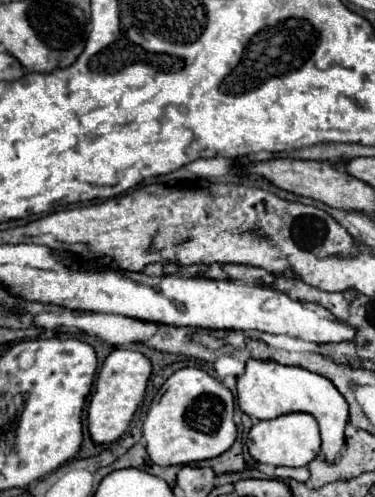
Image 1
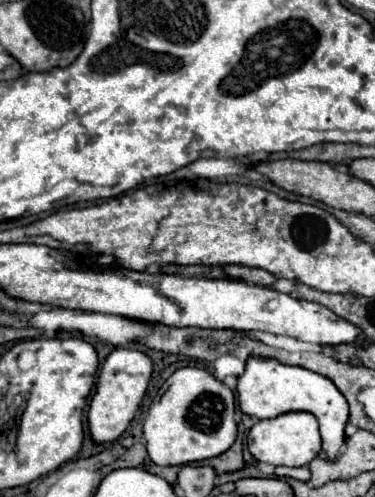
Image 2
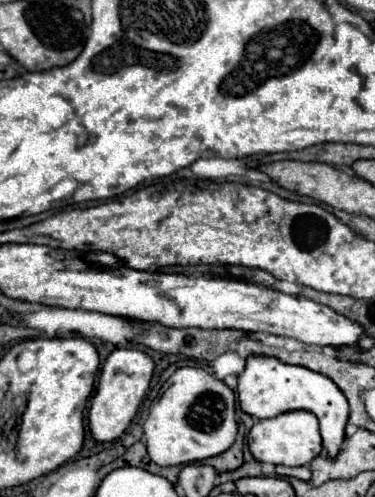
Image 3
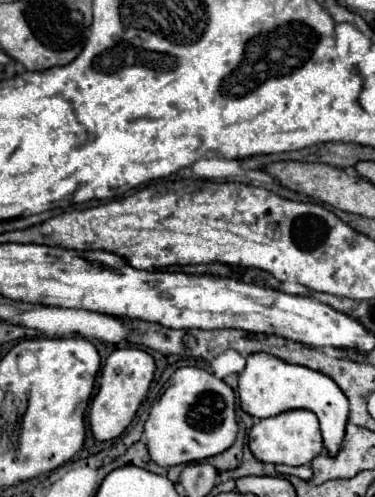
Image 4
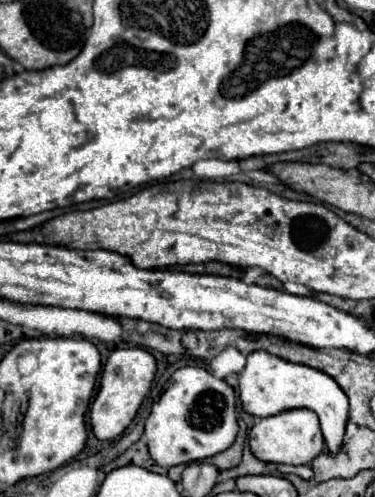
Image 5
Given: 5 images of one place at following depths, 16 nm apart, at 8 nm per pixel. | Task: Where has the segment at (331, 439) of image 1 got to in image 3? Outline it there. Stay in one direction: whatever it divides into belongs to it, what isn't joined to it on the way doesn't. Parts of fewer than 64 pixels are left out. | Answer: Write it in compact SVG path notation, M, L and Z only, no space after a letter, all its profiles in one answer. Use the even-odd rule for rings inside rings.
M254 354L246 358L246 370L238 376L238 398L240 408L258 420L274 418L290 410L314 412L320 420L320 434L326 454L334 458L340 452L344 442L344 426L348 422L348 400L328 376L304 366L284 364L274 356Z

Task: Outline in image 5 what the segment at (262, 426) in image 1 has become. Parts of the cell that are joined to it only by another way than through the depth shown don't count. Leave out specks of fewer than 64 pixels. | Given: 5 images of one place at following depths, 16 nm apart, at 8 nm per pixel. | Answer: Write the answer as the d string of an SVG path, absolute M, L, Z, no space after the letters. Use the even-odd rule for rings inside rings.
M308 408L284 410L268 418L258 418L248 434L248 442L256 458L276 464L310 464L324 450L318 416Z

